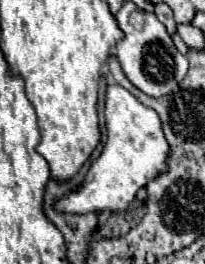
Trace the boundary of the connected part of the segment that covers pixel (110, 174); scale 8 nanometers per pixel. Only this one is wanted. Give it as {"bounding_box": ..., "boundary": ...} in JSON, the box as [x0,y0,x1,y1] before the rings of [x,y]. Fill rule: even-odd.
{"bounding_box":[56,84,168,214],"boundary":[[[110,84],[106,90],[106,128],[108,140],[100,158],[92,162],[80,188],[56,202],[56,210],[74,214],[126,210],[138,188],[146,186],[152,176],[164,172],[168,142],[162,134],[158,114],[152,108],[140,104],[128,90],[118,84]]]}

